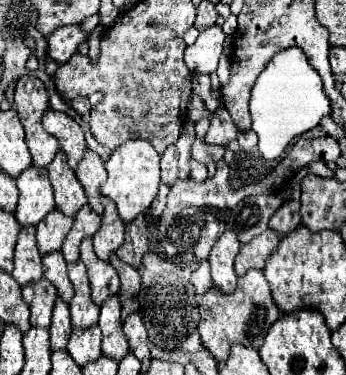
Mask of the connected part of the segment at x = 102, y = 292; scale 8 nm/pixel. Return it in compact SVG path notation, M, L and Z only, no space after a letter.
M86 237L80 245L80 261L88 269L90 289L92 289L92 301L96 305L102 305L102 301L108 295L118 293L120 281L116 269L108 261L100 261L92 249L92 237Z

